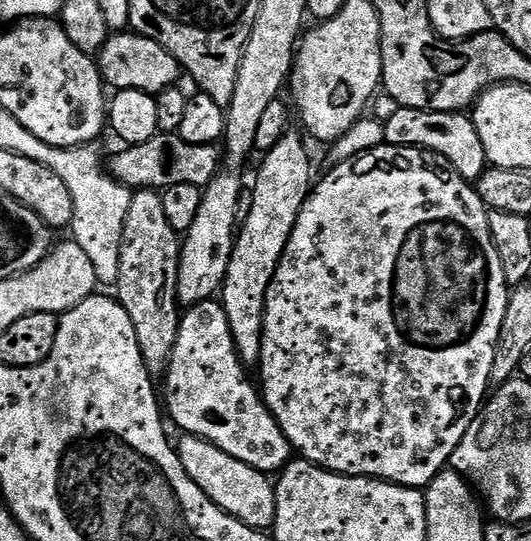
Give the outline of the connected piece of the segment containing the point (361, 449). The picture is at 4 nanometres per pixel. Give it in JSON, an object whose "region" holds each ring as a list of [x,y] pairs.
{"region":[[[383,145],[360,153],[343,163],[334,163],[331,171],[322,180],[313,184],[310,195],[300,209],[300,217],[296,217],[296,225],[292,229],[292,237],[288,237],[288,245],[280,257],[280,265],[276,265],[276,273],[272,277],[272,285],[268,285],[266,298],[266,312],[264,313],[264,329],[262,330],[262,348],[257,366],[262,367],[262,383],[260,394],[266,400],[266,407],[274,415],[274,420],[288,437],[291,448],[301,458],[325,467],[327,471],[334,471],[338,475],[363,475],[365,479],[384,479],[387,483],[399,483],[401,487],[417,487],[424,489],[449,464],[452,453],[460,445],[464,433],[475,426],[480,412],[488,399],[491,390],[490,374],[492,361],[496,357],[496,349],[500,341],[500,329],[504,325],[504,313],[508,313],[508,301],[512,288],[504,281],[504,268],[500,265],[500,257],[496,254],[496,245],[492,245],[492,233],[488,229],[490,211],[479,197],[477,190],[467,180],[462,179],[457,171],[445,169],[438,171],[439,160],[433,154],[427,153],[421,147],[392,147]]]}

